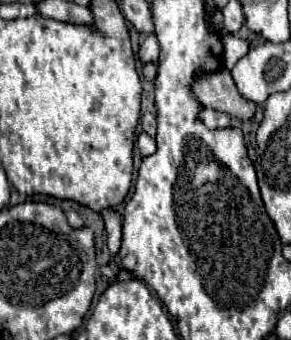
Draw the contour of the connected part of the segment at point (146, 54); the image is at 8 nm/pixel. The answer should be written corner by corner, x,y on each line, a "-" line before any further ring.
150,34
144,44
140,44
140,60
142,62
158,62
158,40

